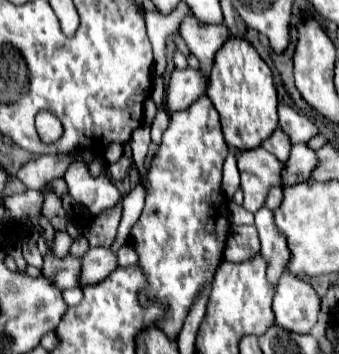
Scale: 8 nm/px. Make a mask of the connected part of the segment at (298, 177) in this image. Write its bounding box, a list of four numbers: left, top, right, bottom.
[284,142,318,186]

